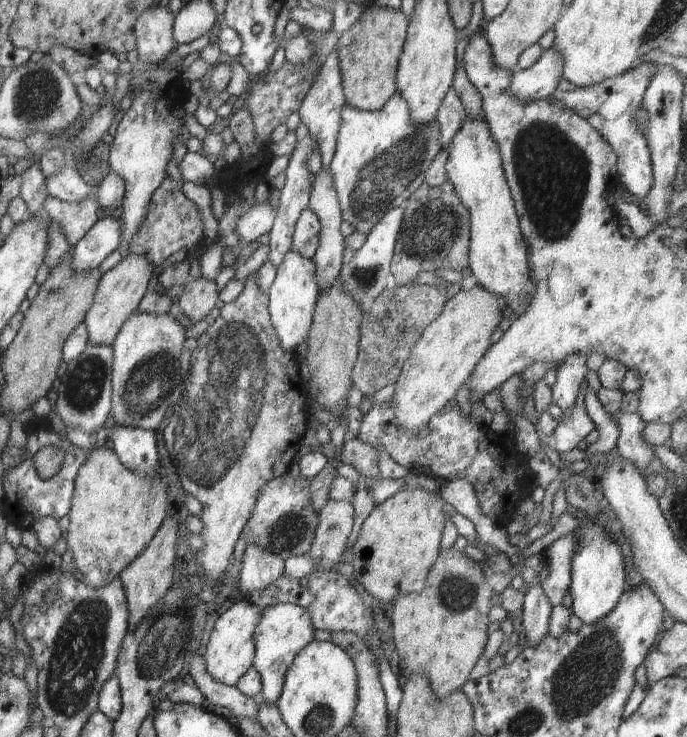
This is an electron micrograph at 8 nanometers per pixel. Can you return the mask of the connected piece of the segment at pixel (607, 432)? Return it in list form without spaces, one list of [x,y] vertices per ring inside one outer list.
[[[588,382],[583,400],[588,416],[590,416],[597,431],[600,433],[598,440],[589,445],[585,452],[586,454],[590,454],[590,457],[594,456],[594,454],[602,454],[602,452],[605,455],[610,454],[614,450],[615,443],[620,434],[618,424],[616,424],[616,417],[602,408],[596,392],[590,388]]]

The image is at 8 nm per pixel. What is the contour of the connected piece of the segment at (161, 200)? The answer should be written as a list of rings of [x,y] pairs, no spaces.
[[[167,176],[152,194],[144,224],[132,236],[128,248],[130,252],[144,256],[155,268],[160,268],[174,252],[187,250],[192,254],[198,246],[205,243],[204,240],[204,224],[197,205],[184,195],[182,182],[176,182]]]

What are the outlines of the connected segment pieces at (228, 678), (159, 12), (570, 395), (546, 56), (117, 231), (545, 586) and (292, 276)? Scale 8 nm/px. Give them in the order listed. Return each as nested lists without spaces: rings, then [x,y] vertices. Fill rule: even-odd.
[[[247,597],[236,601],[224,614],[217,616],[216,623],[208,636],[206,650],[204,650],[206,672],[216,682],[234,687],[242,675],[253,666],[256,646],[252,638],[260,618],[262,618],[262,608],[258,608]]]
[[[164,6],[144,10],[134,26],[139,58],[156,67],[176,50],[174,42],[174,14]]]
[[[570,354],[557,367],[556,383],[551,388],[553,402],[563,412],[575,406],[576,398],[588,368],[588,354]]]
[[[551,46],[544,49],[538,62],[527,69],[516,70],[510,80],[510,90],[516,100],[532,102],[532,100],[546,99],[558,89],[558,82],[562,78],[564,60],[560,52]]]
[[[111,214],[101,215],[88,234],[71,249],[72,268],[76,274],[99,268],[100,264],[120,246],[122,220]]]
[[[575,532],[554,541],[546,550],[541,552],[543,564],[548,566],[548,578],[541,582],[542,590],[550,605],[555,607],[561,604],[561,598],[568,592],[570,586],[570,568],[572,556],[576,554],[578,542]]]
[[[290,249],[282,264],[276,270],[276,276],[268,289],[268,310],[274,325],[280,346],[286,352],[293,352],[302,342],[306,342],[313,323],[316,302],[320,288],[316,280],[316,264],[313,258],[304,258],[302,254]]]

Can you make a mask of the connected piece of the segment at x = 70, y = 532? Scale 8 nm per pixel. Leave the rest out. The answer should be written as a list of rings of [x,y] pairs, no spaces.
[[[93,447],[90,452],[74,482],[66,538],[73,564],[82,572],[84,584],[96,589],[110,584],[144,552],[164,522],[169,505],[166,484],[158,472],[153,476],[138,476],[120,462],[113,449]]]

